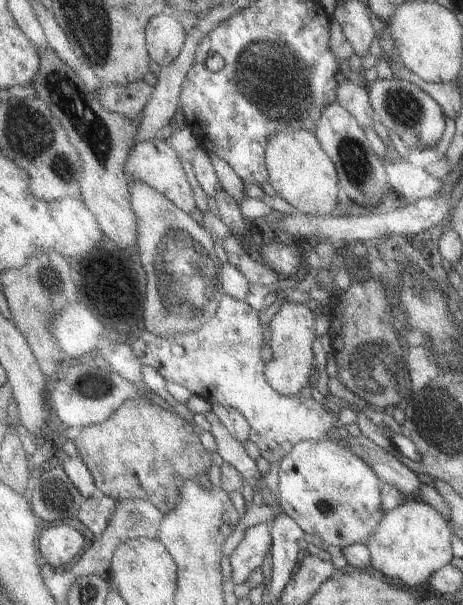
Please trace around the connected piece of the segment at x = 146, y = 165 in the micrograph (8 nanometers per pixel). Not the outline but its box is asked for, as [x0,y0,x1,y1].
[125,136,198,213]

